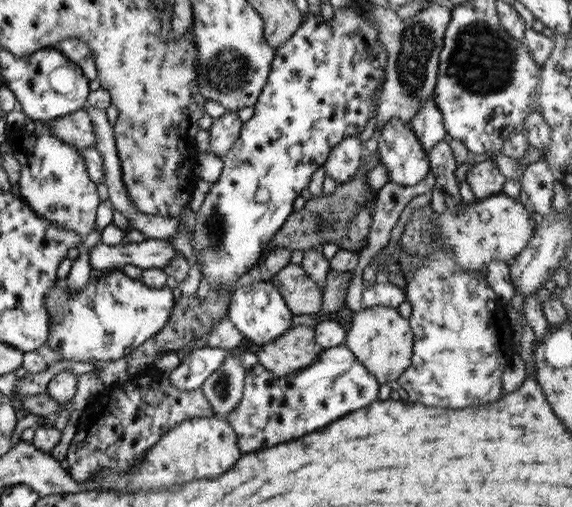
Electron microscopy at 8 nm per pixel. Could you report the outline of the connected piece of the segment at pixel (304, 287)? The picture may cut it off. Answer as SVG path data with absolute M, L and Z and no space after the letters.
M290 262L270 281L284 297L293 315L311 315L322 310L323 291L300 264Z

